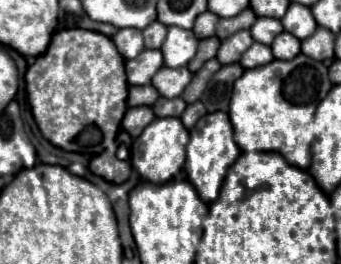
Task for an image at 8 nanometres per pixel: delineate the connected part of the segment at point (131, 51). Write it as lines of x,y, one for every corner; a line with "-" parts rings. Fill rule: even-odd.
119,29
111,39
125,59
135,59
143,51
143,35
137,29

